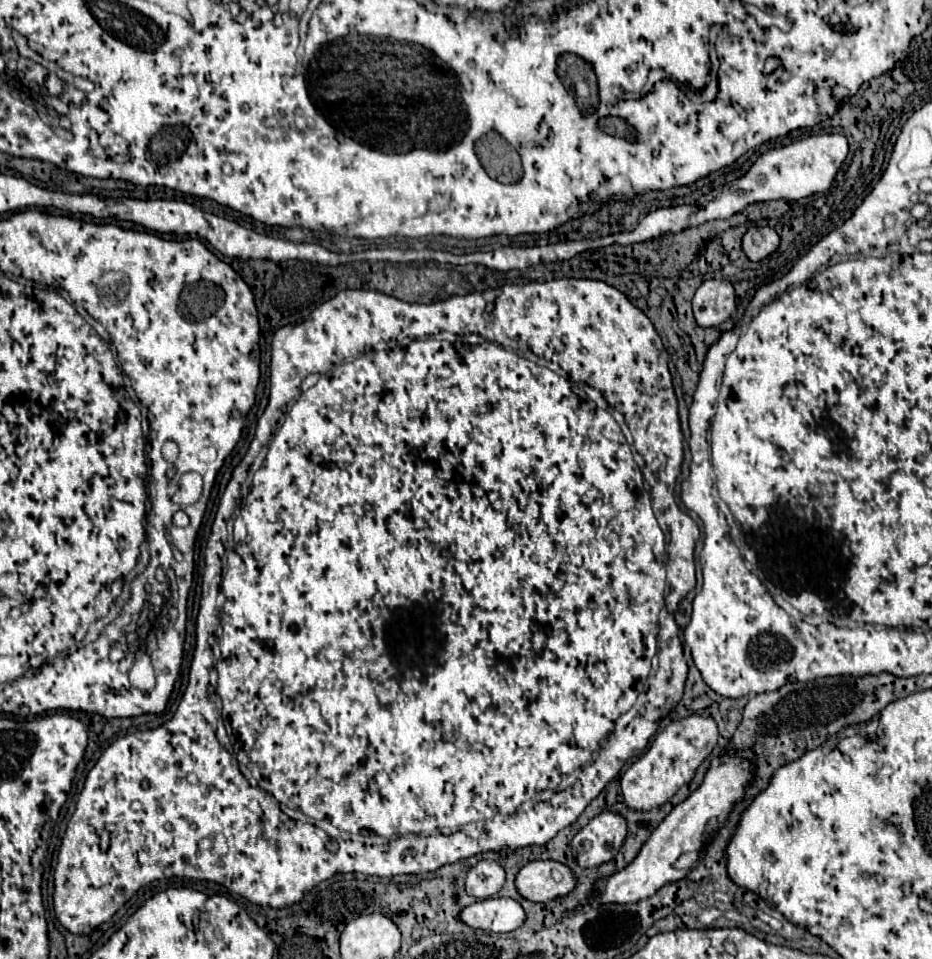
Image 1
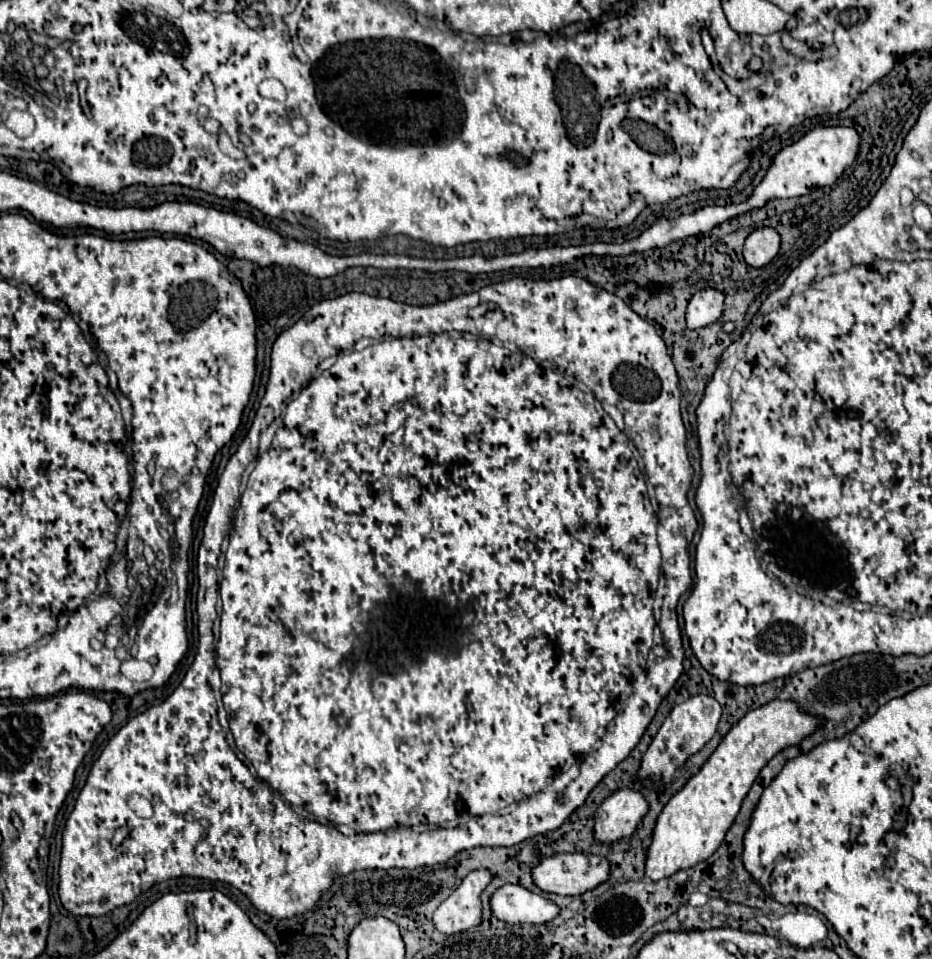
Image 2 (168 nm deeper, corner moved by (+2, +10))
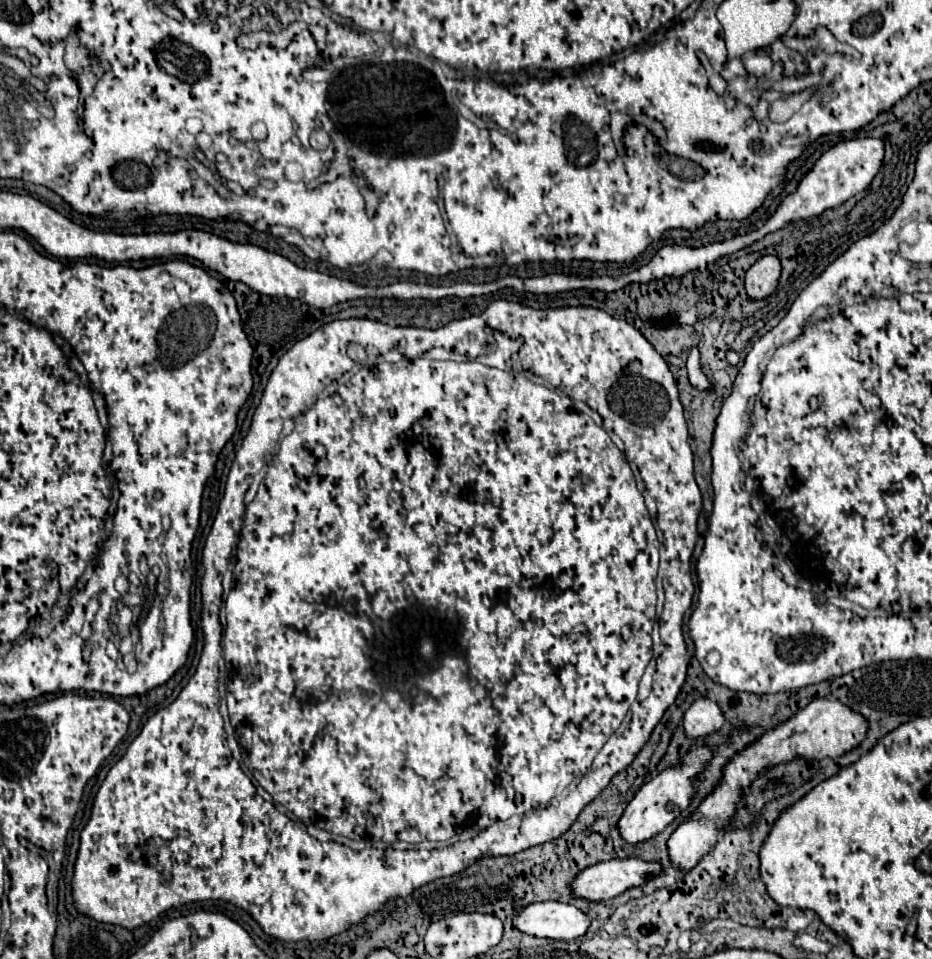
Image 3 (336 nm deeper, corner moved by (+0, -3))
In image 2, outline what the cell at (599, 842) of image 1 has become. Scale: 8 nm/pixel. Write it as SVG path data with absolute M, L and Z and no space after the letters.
M629 787L615 791L595 813L595 839L601 843L613 843L631 837L647 811L649 801L641 795L641 791Z

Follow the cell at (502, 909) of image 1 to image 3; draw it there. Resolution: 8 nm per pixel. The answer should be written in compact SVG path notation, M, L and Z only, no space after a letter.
M535 902L513 914L513 926L529 936L571 940L587 932L589 918L571 904Z

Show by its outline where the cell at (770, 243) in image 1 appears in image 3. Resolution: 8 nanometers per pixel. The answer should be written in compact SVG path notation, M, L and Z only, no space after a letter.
M761 256L745 274L745 290L749 298L767 298L775 288L781 274L781 262L777 256Z

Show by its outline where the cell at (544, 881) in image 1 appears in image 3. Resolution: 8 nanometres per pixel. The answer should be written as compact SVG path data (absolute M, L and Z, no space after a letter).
M639 858L607 860L579 872L571 880L571 892L573 896L585 898L591 902L609 900L619 896L627 888L645 884L647 878L651 874L657 874L659 870L661 870L659 864L643 862Z

